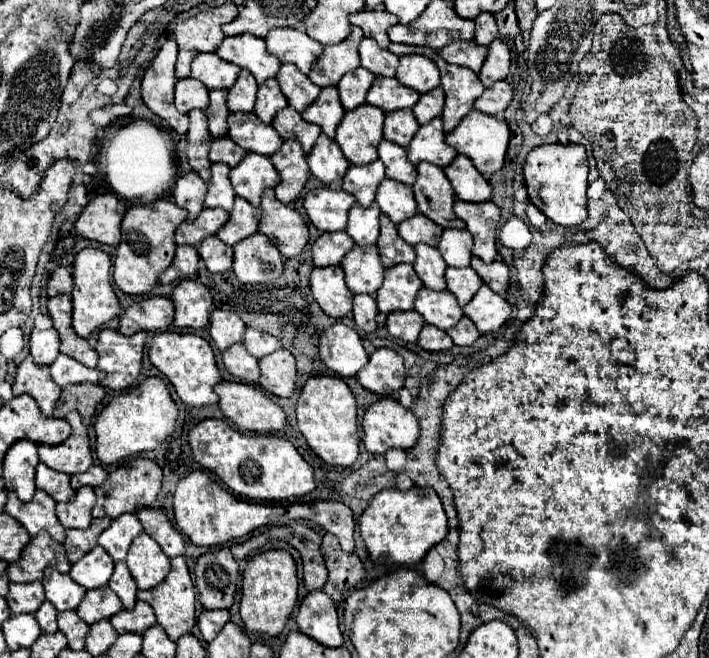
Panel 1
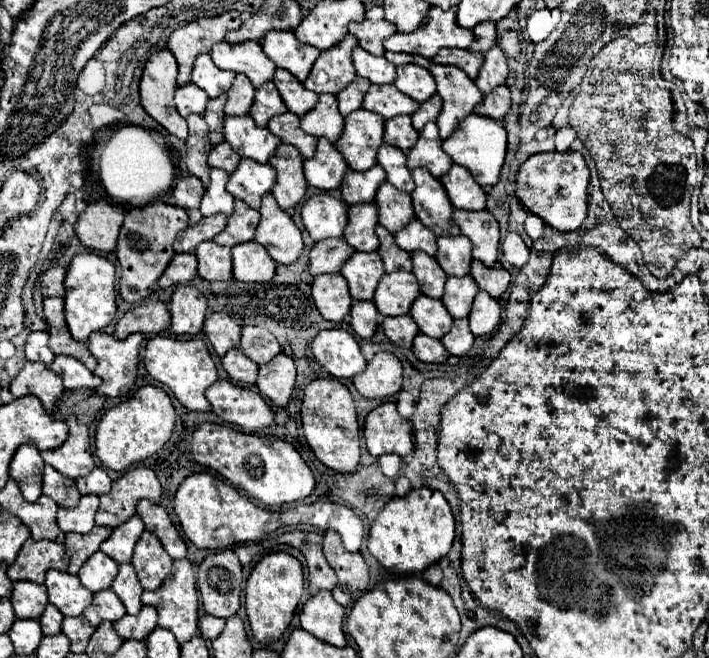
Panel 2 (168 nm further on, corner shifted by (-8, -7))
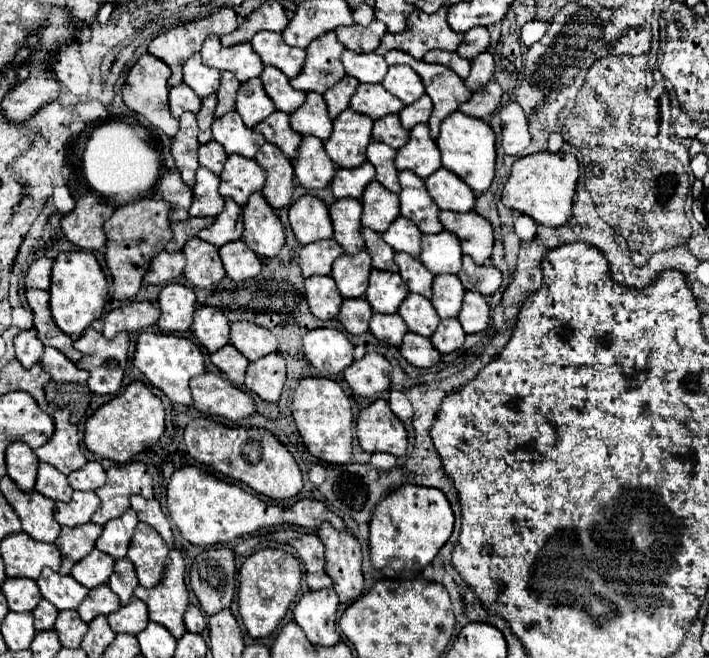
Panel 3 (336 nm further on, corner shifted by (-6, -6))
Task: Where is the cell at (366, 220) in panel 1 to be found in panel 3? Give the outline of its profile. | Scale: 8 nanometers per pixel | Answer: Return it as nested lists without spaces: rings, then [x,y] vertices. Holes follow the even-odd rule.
[[[343,198],[335,200],[335,204],[329,208],[331,222],[333,222],[333,238],[345,248],[347,254],[359,254],[365,250],[365,240],[361,236],[361,214],[363,204],[355,198]]]

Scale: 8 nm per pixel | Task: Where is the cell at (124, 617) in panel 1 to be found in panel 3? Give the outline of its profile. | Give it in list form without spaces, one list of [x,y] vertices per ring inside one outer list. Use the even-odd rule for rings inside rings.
[[[133,598],[129,606],[119,608],[117,612],[109,614],[107,618],[109,618],[111,630],[117,634],[135,634],[137,636],[149,624],[147,606],[139,598]]]

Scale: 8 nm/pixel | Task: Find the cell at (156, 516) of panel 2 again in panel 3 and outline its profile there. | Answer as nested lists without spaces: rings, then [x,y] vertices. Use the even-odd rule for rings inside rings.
[[[131,496],[131,508],[135,510],[135,514],[137,514],[137,518],[139,518],[141,522],[153,526],[153,528],[161,534],[161,538],[167,542],[169,548],[175,546],[175,544],[173,544],[171,524],[169,524],[167,516],[163,514],[161,504],[159,504],[155,498],[147,500],[147,498],[143,498],[143,496]]]

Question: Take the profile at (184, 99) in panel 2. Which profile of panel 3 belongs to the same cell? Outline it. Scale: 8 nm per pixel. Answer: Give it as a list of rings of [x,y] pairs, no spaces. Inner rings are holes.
[[[179,84],[169,90],[169,106],[171,106],[171,114],[179,118],[185,110],[197,112],[201,108],[201,98],[193,90],[189,90],[185,84]]]

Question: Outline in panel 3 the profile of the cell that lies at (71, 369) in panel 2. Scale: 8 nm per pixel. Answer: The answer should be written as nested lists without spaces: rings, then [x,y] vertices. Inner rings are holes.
[[[45,348],[41,364],[45,368],[45,372],[55,380],[55,382],[77,382],[77,384],[85,384],[89,378],[89,372],[77,368],[77,364],[73,364],[71,360],[67,360],[65,354],[61,354],[57,348]]]

